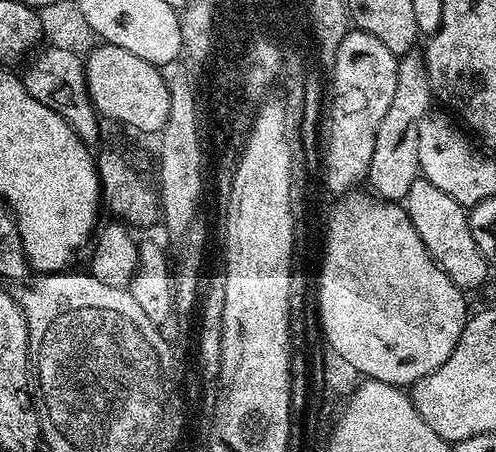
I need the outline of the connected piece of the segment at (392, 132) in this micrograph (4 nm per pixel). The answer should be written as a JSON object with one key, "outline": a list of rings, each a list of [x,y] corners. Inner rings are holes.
{"outline":[[[421,51],[400,54],[395,79],[395,99],[391,99],[391,108],[383,115],[379,131],[375,135],[375,151],[371,153],[368,186],[377,196],[386,201],[404,202],[411,183],[419,176],[419,123],[431,112],[435,94],[425,66],[425,54]]]}

